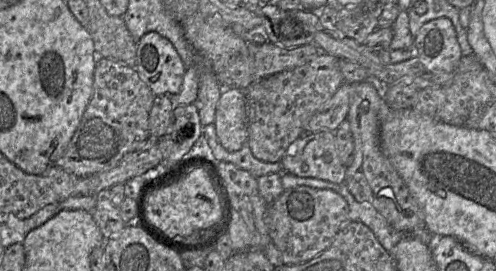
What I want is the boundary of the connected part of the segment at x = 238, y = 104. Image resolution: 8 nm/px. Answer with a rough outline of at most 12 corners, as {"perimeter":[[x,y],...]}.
{"perimeter":[[244,90],[222,91],[214,124],[236,152],[248,140]]}

